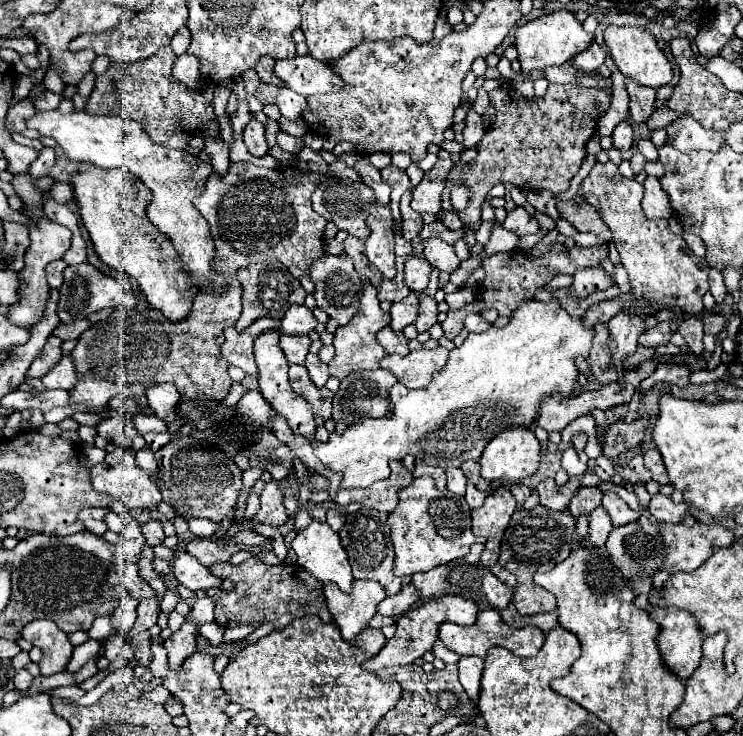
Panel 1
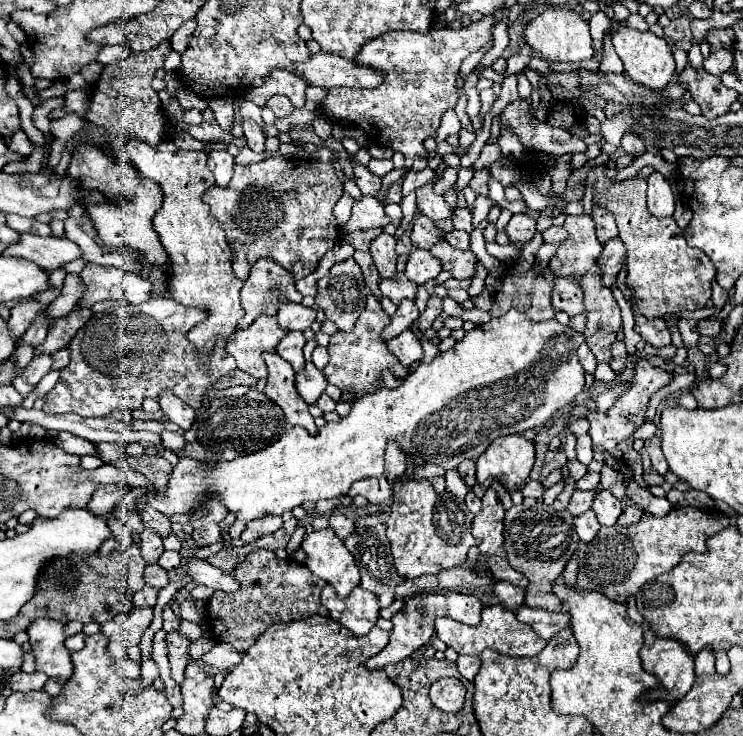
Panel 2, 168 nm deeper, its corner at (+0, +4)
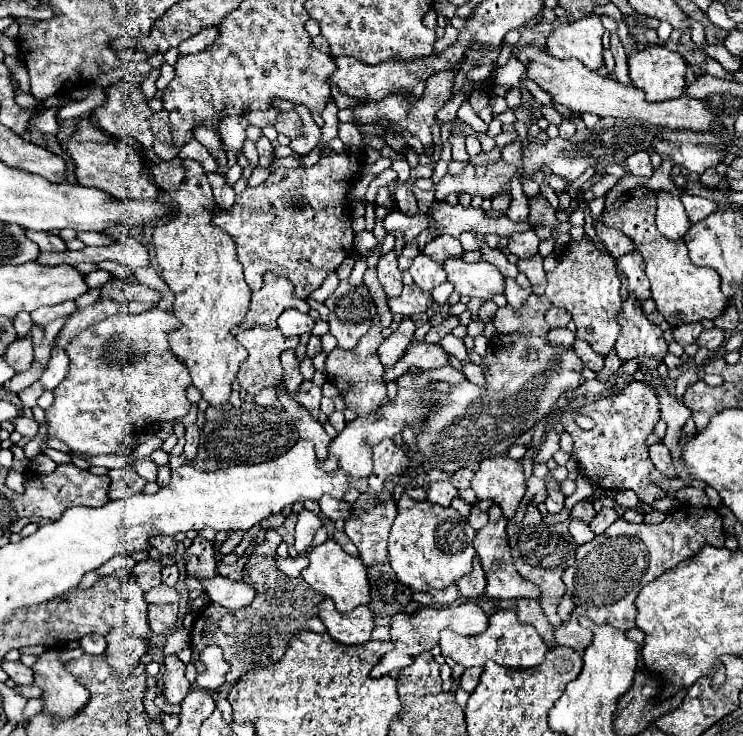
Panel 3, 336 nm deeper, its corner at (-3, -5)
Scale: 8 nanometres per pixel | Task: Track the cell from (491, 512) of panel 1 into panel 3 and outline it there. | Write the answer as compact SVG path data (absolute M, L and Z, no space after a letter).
M493 504L489 508L489 522L487 526L483 526L475 540L473 540L473 546L481 558L481 564L483 564L483 570L487 574L487 590L485 594L491 596L491 598L539 598L539 588L533 584L533 582L527 582L519 576L517 568L513 566L513 560L511 560L511 552L509 552L509 544L507 544L507 532L505 532L505 526L507 526L507 518L503 516L501 508L497 504Z

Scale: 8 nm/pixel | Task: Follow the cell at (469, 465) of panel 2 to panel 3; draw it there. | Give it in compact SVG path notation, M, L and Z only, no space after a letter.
M459 470L459 472L455 472L455 474L453 474L451 482L453 482L453 486L455 486L457 490L465 490L465 488L469 488L469 484L471 484L473 476L475 476L475 472L473 472L473 470Z

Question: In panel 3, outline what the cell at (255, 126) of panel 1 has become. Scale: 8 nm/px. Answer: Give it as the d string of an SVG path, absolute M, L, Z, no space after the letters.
M261 136L255 142L255 146L257 146L257 152L259 152L259 166L269 166L271 160L273 160L273 146L271 146L271 142L265 136Z

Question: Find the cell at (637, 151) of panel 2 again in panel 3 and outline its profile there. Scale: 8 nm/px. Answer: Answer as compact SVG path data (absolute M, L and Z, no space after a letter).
M635 152L627 158L627 170L629 174L633 176L643 176L643 178L649 178L653 174L653 166L651 166L651 160L649 160L649 154L647 152Z

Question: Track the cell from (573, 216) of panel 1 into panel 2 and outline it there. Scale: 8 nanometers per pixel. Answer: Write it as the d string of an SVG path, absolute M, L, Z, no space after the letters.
M594 205L592 207L592 217L594 217L594 223L596 223L596 235L598 235L600 243L608 243L610 239L618 237L616 221L614 221L614 217L606 209Z

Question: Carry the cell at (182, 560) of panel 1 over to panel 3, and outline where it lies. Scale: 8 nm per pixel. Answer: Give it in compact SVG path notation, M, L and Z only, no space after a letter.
M215 574L213 578L201 580L201 584L203 584L205 594L209 596L211 602L217 602L231 610L251 604L251 600L255 596L255 590L251 586L247 586L245 582L233 582L219 574Z

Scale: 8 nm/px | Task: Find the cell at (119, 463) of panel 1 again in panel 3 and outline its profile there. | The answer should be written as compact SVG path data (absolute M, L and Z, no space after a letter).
M153 536L151 540L149 540L149 544L153 546L153 548L157 548L161 554L169 554L169 556L173 556L175 554L175 548L177 548L177 542L175 542L175 538L171 538L171 536Z

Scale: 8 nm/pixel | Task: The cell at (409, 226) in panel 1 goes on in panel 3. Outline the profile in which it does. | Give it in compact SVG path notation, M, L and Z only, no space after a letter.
M437 236L429 244L425 244L421 252L427 254L431 260L443 264L443 260L447 258L459 258L463 254L463 248L461 248L461 242L453 236Z

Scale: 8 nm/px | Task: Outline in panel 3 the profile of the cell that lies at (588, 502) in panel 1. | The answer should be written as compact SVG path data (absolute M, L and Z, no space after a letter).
M581 500L573 506L571 510L571 518L579 518L583 522L591 522L595 518L595 508L593 508L593 502L591 500Z

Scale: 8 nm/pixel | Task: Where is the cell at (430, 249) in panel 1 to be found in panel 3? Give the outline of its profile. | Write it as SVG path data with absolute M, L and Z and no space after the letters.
M461 258L445 260L443 264L447 272L447 280L455 286L455 292L461 296L477 296L483 300L489 300L493 294L503 292L503 276L501 272L479 260L475 264L467 264Z

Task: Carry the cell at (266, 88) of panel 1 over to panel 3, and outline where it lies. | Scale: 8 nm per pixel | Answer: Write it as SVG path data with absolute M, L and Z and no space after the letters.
M295 110L281 112L275 122L275 128L277 128L277 132L281 132L289 138L297 138L297 136L301 136L301 118L297 116Z

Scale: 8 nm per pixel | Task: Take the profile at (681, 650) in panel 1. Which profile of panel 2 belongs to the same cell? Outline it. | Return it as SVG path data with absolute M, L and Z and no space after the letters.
M652 629L646 631L644 647L640 649L640 661L644 665L644 671L652 673L660 681L660 685L654 691L648 691L640 697L642 703L652 703L652 701L676 703L680 697L684 697L690 691L694 683L694 657L676 639L660 639L652 633Z

